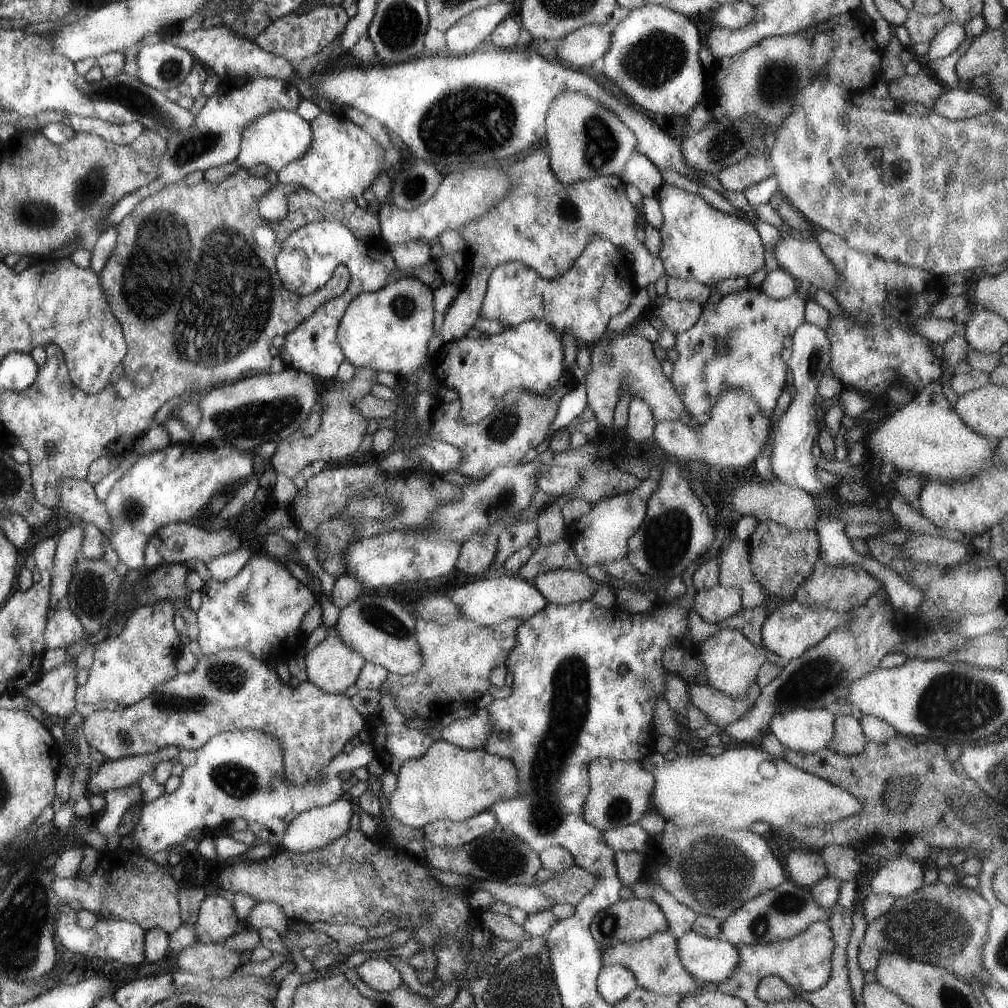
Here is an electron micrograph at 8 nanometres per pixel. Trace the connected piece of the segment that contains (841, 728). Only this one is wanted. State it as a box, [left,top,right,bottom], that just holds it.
[829,711,868,754]

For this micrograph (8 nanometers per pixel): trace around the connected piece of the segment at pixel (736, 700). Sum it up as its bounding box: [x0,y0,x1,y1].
[689,683,761,727]

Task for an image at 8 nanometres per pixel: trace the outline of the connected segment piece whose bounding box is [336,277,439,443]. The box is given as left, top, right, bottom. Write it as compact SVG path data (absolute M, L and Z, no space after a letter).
M416 277L398 278L394 282L382 285L377 291L362 293L358 295L350 306L346 309L344 316L340 319L336 340L343 350L343 355L348 362L351 362L355 367L369 368L375 373L386 371L402 376L406 380L413 379L415 385L414 411L415 411L415 428L417 436L422 443L426 443L430 438L433 418L439 408L439 401L433 395L435 386L435 376L430 365L427 365L429 360L429 342L434 336L435 323L433 311L433 291L434 285L418 280Z

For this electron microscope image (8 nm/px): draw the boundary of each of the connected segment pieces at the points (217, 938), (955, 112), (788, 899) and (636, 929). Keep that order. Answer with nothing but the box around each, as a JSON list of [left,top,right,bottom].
[[194,895,239,943],[931,87,998,120],[717,879,830,948],[590,897,668,951]]

